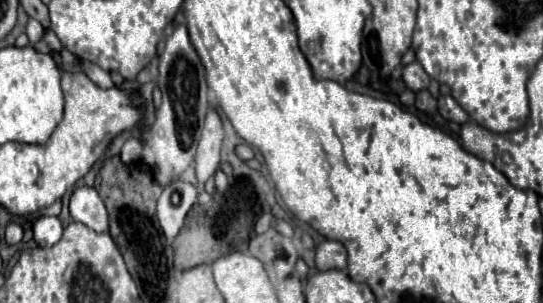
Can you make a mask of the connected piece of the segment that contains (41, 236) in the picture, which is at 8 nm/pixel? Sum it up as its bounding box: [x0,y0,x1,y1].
[33,215,63,247]

